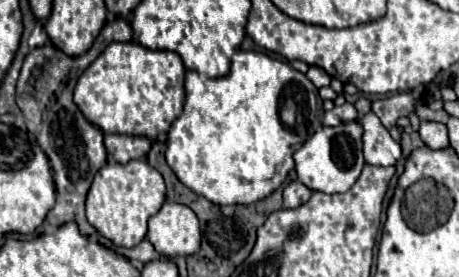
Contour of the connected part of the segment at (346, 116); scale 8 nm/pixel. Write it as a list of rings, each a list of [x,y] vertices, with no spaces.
[[[348,102],[344,106],[334,106],[332,112],[328,112],[328,114],[338,118],[338,122],[352,122],[352,120],[356,120],[356,108],[352,104],[348,104]]]

